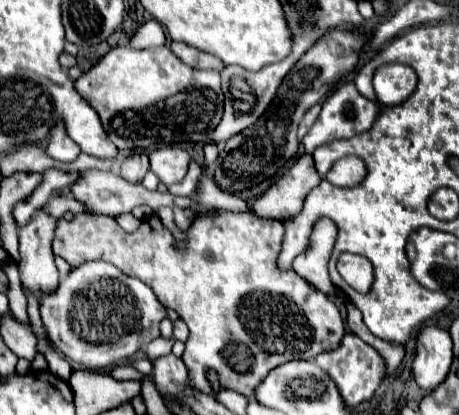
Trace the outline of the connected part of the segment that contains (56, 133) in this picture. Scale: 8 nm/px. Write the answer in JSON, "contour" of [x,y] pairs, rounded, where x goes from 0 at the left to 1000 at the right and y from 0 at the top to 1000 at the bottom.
{"contour":[[[120,301],[102,349],[102,373],[129,393],[159,393],[172,378],[172,369],[172,349],[163,349],[163,340],[146,330],[137,301]]]}

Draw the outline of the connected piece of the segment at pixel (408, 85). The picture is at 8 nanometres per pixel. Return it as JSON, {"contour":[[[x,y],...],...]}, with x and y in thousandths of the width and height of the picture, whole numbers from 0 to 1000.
{"contour":[[[843,152],[830,157],[830,171],[817,171],[817,224],[834,253],[878,248],[904,219],[904,205],[908,186],[891,157]]]}

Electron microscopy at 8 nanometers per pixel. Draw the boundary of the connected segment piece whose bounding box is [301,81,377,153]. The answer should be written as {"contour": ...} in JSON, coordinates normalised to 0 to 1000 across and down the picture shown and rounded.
{"contour":[[[765,195],[760,200],[743,200],[708,239],[704,263],[695,272],[695,287],[686,292],[678,316],[664,325],[664,335],[656,340],[664,369],[682,369],[682,359],[695,354],[695,349],[708,349],[708,345],[734,340],[734,335],[760,335],[760,330],[773,330],[773,325],[808,311],[808,301],[817,292],[817,272],[821,272],[821,258],[804,239],[795,239]]]}

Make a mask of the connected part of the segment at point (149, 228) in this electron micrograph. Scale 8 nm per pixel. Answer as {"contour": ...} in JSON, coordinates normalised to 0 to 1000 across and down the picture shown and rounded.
{"contour":[[[477,508],[473,523],[429,523],[407,566],[407,600],[390,605],[342,518],[320,523],[303,557],[268,561],[242,523],[194,523],[172,513],[155,533],[142,533],[137,523],[124,533],[115,610],[137,619],[155,643],[172,643],[185,629],[246,634],[272,663],[298,667],[325,687],[364,745],[386,749],[416,798],[399,870],[416,899],[416,928],[442,947],[460,947],[460,923],[451,913],[455,889],[473,894],[486,937],[508,937],[547,957],[590,889],[647,865],[682,870],[695,851],[739,836],[752,783],[734,735],[708,706],[691,706],[678,687],[664,682],[664,692],[656,692],[656,667],[643,663],[638,648],[617,658],[599,639],[617,576],[617,542],[608,530],[564,528],[547,513]]]}

